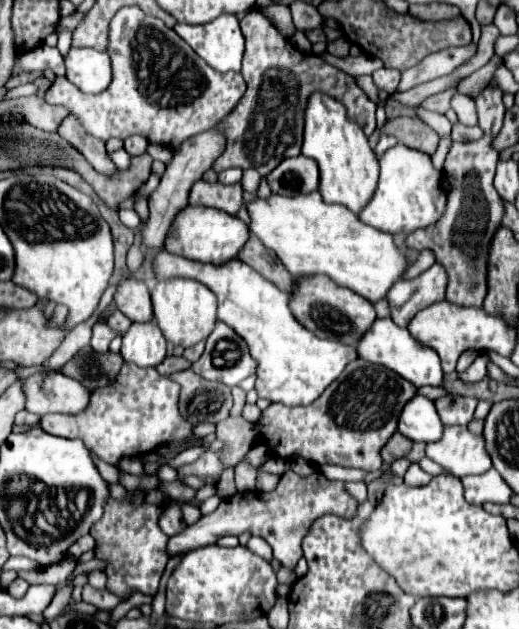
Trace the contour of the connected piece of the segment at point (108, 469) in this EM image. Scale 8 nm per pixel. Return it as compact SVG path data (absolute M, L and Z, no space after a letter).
M90 452L91 458L93 458L93 462L95 462L95 465L97 466L102 478L111 484L119 483L118 470L114 466L99 459L94 452Z

